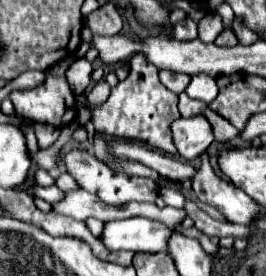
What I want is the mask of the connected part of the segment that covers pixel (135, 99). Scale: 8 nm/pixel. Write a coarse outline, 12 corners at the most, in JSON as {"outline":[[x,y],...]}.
{"outline":[[135,54],[95,132],[175,156],[177,94]]}

